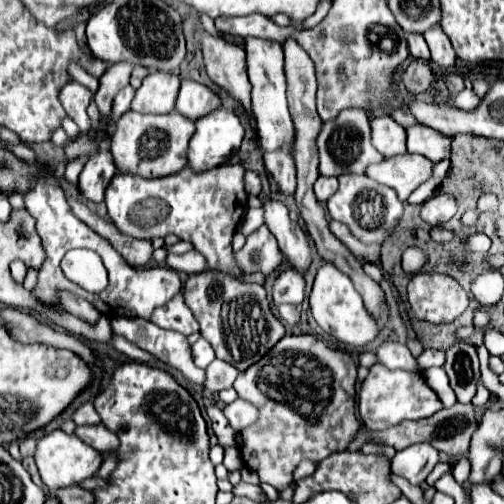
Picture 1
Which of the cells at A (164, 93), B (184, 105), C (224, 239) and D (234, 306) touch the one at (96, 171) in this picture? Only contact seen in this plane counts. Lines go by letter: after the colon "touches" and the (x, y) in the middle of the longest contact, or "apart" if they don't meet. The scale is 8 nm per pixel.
A: apart
B: apart
C: touches (107, 186)
D: apart

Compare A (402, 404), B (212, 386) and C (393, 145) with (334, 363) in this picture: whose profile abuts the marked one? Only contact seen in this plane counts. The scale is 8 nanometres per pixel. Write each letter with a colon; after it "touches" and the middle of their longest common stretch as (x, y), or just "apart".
A: touches (356, 403)
B: touches (235, 379)
C: apart

